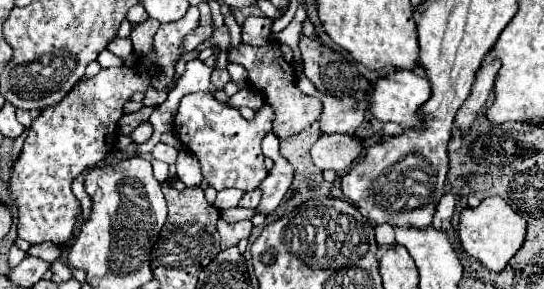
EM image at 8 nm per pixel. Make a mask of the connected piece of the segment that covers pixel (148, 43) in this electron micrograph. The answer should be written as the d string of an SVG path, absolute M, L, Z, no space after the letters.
M149 18L141 23L130 33L130 39L134 43L134 52L142 57L153 53L153 37L159 29L159 22Z

